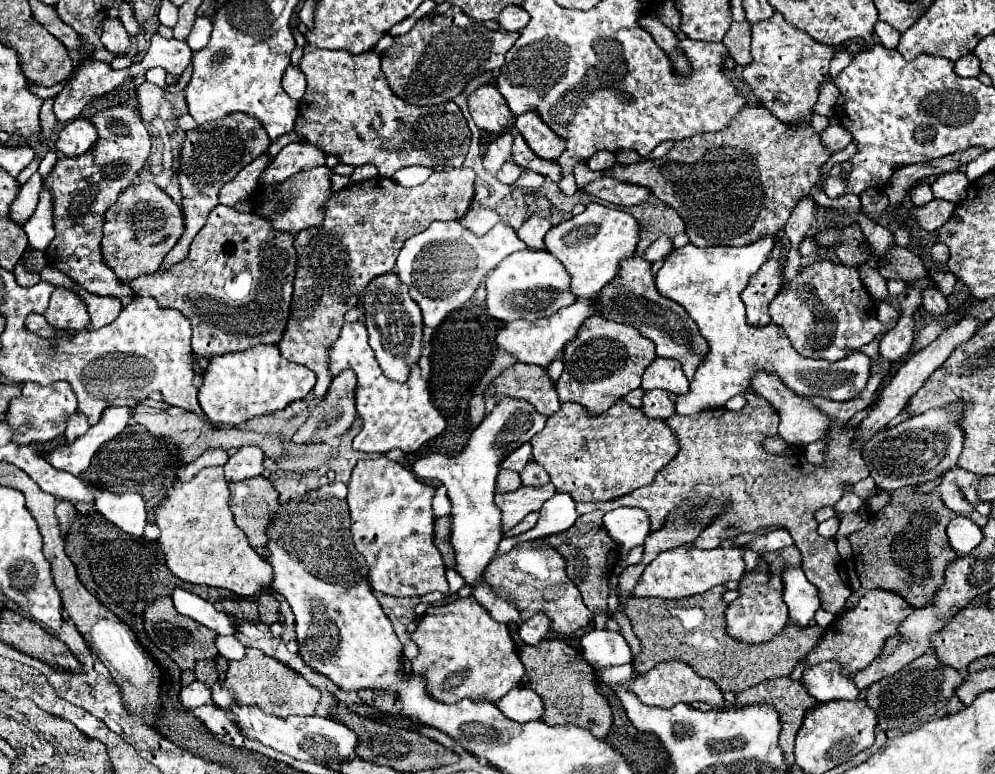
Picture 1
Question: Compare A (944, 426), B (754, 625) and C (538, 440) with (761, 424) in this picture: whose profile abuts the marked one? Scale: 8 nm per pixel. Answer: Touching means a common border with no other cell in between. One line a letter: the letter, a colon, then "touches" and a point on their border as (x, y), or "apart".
A: touches (864, 460)
B: touches (800, 554)
C: touches (647, 483)

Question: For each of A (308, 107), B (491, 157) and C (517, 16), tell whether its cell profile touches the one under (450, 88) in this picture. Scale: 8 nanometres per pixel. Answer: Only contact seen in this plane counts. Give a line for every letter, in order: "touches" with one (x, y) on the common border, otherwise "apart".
A: touches (400, 97)
B: apart
C: touches (509, 31)

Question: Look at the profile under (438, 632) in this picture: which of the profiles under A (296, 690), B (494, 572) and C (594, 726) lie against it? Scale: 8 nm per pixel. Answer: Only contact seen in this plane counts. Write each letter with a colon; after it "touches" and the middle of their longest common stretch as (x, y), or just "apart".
A: apart
B: apart
C: touches (522, 665)

